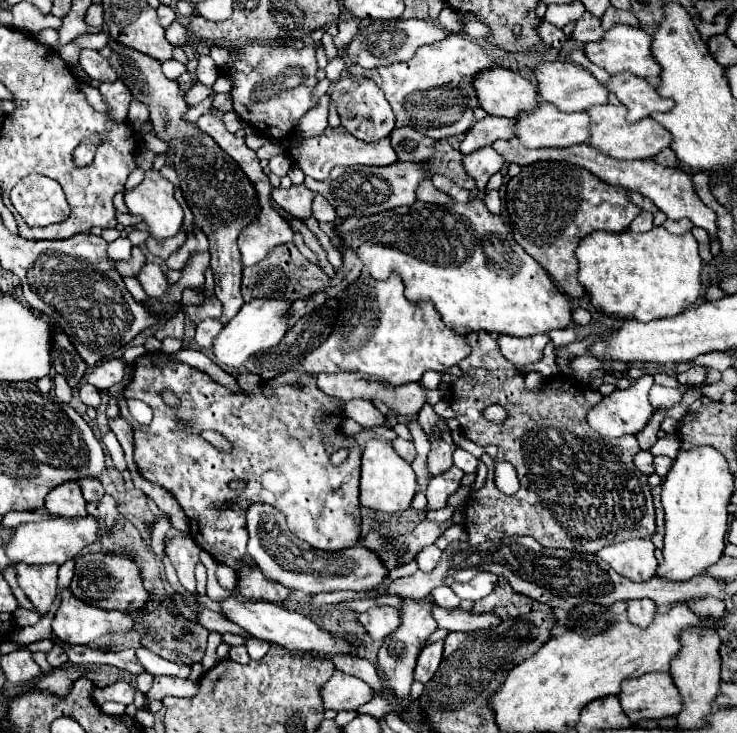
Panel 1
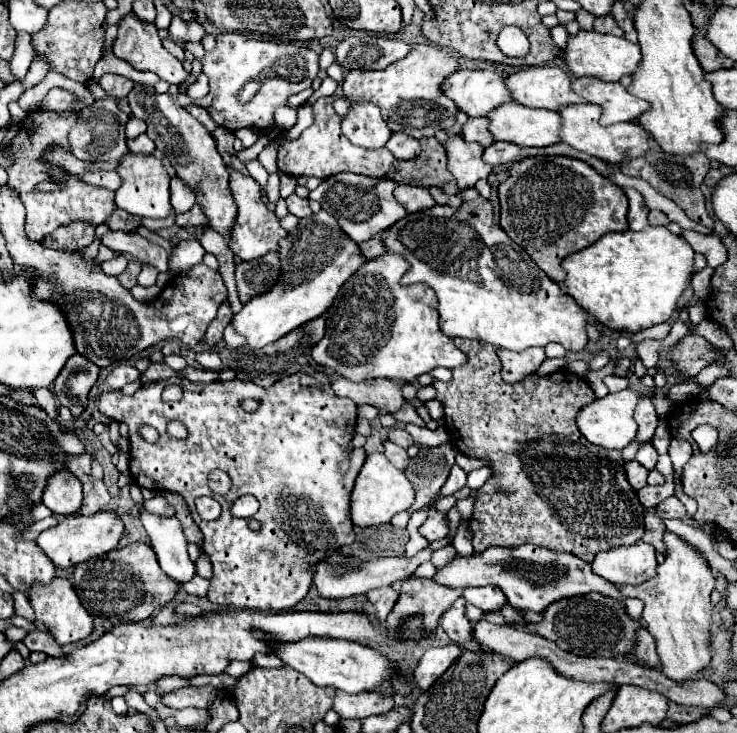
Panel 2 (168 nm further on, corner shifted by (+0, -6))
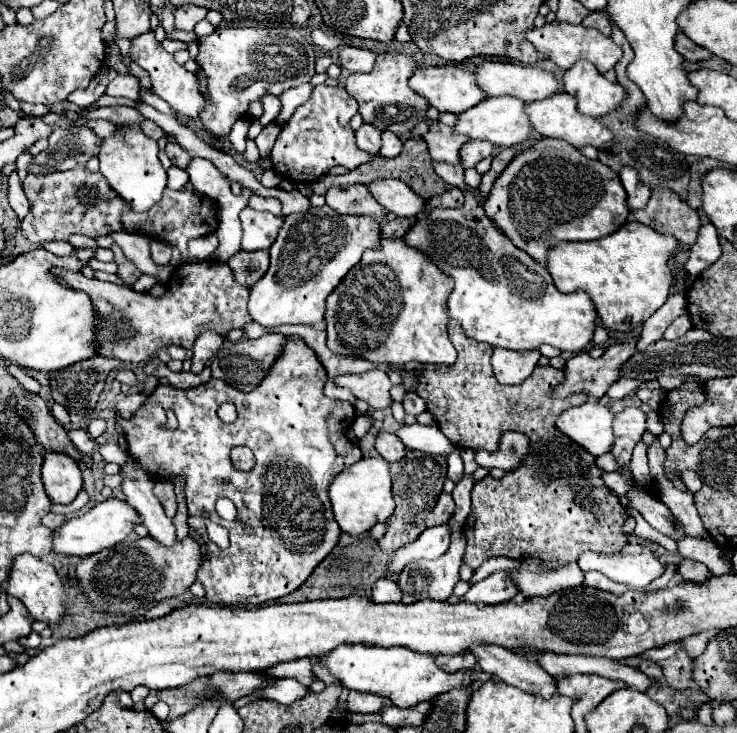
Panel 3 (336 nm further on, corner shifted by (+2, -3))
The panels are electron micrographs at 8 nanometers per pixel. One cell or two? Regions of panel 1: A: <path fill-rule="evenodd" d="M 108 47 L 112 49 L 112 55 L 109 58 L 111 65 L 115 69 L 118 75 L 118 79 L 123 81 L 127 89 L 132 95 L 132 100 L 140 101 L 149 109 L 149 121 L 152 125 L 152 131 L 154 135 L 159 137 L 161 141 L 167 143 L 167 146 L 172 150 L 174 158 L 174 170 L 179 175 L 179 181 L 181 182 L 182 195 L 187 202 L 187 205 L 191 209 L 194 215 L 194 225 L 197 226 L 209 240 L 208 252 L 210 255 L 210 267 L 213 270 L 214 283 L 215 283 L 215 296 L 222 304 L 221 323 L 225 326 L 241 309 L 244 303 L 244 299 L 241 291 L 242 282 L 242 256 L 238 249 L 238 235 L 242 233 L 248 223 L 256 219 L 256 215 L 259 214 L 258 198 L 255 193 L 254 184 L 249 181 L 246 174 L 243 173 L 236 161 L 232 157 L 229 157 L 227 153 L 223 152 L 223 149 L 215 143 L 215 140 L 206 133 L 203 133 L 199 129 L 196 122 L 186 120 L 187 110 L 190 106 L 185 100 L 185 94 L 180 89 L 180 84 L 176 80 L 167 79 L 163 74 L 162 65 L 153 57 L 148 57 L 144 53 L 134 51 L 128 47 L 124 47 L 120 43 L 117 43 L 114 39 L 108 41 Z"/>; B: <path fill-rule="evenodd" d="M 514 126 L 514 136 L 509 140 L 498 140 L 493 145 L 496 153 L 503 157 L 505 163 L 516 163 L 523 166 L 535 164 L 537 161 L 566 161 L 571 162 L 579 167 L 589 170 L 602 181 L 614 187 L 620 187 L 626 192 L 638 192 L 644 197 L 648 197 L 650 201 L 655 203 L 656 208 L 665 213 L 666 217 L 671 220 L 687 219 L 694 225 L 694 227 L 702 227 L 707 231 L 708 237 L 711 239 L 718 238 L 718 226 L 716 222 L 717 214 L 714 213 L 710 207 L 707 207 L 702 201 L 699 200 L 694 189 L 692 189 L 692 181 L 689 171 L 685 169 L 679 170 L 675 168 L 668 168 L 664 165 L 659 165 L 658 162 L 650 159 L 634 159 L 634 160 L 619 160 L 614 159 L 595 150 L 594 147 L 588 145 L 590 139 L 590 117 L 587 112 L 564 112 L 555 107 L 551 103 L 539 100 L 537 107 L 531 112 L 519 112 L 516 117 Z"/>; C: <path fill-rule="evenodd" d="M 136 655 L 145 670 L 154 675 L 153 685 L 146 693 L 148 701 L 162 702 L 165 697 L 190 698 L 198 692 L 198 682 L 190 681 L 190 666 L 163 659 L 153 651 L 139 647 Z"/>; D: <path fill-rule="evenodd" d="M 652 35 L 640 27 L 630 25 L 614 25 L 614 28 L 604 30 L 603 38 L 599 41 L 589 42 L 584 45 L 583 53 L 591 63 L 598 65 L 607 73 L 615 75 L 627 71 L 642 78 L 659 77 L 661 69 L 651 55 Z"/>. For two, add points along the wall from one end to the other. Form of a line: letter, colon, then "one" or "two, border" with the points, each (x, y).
A: one
B: two, border (514, 136), (524, 146), (534, 148), (569, 147), (573, 144), (587, 144)
C: two, border (154, 676), (171, 675), (187, 678)
D: one

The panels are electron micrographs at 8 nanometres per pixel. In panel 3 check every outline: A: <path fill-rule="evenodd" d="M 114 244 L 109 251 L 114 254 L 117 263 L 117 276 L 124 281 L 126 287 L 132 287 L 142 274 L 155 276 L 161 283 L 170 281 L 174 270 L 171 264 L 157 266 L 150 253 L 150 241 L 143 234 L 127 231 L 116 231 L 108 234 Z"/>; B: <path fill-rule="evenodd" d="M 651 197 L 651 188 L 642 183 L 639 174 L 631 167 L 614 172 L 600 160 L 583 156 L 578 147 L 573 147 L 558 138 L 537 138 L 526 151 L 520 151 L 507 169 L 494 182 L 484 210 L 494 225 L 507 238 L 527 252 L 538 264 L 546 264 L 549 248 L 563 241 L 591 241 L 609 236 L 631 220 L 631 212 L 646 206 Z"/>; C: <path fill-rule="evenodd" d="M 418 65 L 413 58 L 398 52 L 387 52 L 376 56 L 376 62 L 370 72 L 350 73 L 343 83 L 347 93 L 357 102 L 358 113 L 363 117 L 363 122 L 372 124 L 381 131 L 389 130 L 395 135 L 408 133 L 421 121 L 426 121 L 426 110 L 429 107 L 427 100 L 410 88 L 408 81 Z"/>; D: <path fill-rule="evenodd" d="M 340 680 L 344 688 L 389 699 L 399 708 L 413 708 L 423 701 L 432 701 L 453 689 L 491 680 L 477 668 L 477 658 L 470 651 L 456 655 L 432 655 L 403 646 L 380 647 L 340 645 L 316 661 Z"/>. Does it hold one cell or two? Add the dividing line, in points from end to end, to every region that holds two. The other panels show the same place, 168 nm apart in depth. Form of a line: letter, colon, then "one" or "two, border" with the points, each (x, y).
A: two, border (114, 242), (127, 258), (142, 273)
B: two, border (618, 172), (620, 182), (626, 194), (627, 205), (631, 211)
C: one
D: two, border (434, 655), (436, 665), (447, 671), (454, 672), (476, 668)

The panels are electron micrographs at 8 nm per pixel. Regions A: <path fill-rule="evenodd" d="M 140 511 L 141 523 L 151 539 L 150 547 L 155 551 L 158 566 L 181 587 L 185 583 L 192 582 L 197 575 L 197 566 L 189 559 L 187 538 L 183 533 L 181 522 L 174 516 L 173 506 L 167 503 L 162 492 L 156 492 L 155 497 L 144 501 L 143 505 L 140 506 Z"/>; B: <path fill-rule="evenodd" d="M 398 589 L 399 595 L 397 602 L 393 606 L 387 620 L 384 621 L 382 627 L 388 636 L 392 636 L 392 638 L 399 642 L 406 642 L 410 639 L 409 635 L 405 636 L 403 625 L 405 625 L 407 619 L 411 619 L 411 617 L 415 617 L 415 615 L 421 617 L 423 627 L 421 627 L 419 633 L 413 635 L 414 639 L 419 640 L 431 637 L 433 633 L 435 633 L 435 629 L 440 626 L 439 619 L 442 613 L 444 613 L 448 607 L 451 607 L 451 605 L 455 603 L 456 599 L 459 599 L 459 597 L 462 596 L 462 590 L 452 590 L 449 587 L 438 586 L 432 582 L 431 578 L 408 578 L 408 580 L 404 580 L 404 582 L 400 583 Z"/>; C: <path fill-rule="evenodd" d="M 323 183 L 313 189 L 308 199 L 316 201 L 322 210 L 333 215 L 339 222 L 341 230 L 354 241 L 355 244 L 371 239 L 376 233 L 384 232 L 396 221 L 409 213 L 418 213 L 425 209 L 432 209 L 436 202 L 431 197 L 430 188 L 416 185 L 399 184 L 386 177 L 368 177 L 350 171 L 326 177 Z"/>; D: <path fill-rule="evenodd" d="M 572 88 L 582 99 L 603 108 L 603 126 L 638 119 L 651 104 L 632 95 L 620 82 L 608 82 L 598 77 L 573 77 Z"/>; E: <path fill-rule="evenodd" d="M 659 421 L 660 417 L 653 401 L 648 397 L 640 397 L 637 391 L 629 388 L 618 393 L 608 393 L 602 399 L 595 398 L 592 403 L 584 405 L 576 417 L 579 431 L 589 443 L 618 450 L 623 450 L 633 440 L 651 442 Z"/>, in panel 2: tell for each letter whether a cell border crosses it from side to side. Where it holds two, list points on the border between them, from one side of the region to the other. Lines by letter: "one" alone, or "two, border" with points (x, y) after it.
A: two, border (142, 505), (145, 510), (153, 514), (173, 516)
B: one
C: two, border (400, 184), (393, 192), (394, 197), (408, 213)
D: one
E: two, border (641, 397), (637, 401), (633, 412), (633, 418), (637, 424), (636, 439)

